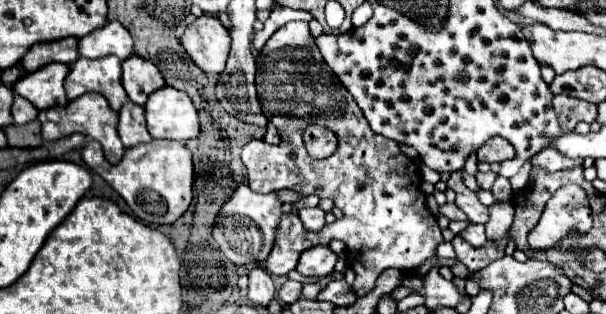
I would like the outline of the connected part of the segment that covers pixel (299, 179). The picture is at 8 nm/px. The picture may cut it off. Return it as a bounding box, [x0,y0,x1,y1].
[242,22,444,296]

